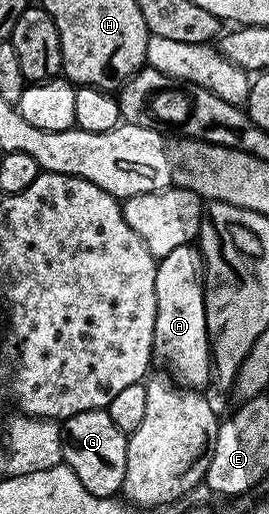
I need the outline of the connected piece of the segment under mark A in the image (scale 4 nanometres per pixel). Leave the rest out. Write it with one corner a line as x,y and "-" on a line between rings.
193,245
181,246
158,262
156,272
156,324
154,325
154,354
170,367
169,373
184,388
202,388
212,378
209,330
205,318
203,290
204,261

